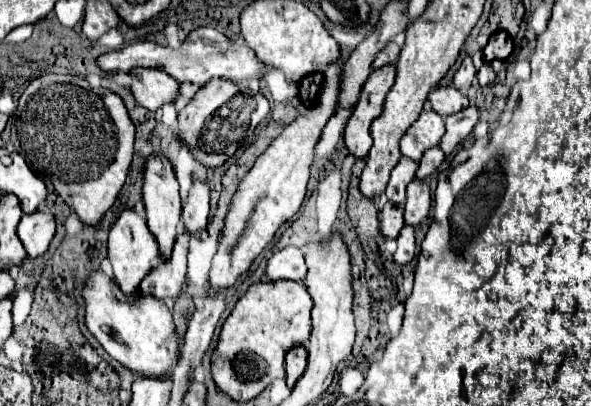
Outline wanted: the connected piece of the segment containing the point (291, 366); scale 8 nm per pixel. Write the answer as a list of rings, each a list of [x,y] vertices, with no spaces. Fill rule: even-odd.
[[[300,344],[286,352],[286,374],[288,374],[286,382],[288,382],[288,386],[296,384],[296,380],[304,374],[304,368],[306,368],[306,348]]]

